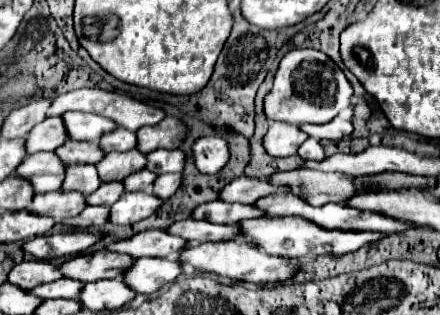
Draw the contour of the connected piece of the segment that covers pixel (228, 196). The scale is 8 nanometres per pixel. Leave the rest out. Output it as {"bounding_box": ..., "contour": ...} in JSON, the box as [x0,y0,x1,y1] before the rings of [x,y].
{"bounding_box":[218,176,288,204],"contour":[[[240,176],[240,178],[232,180],[230,184],[226,184],[220,190],[218,200],[222,200],[222,202],[254,204],[260,196],[268,196],[268,194],[276,194],[276,192],[288,192],[288,188],[280,188],[280,186],[274,186],[274,184],[268,184],[262,178]]]}

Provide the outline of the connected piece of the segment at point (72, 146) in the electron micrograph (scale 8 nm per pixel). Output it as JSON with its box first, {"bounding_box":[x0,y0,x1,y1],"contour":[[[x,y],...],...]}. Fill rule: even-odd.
{"bounding_box":[54,140,104,164],"contour":[[[68,140],[68,144],[64,142],[54,152],[64,164],[96,164],[96,160],[100,160],[100,156],[104,156],[104,152],[100,152],[98,144],[74,142],[74,140]]]}

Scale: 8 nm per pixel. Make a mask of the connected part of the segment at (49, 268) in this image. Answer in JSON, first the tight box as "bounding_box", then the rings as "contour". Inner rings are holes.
{"bounding_box":[6,260,56,290],"contour":[[[30,260],[30,262],[22,262],[22,264],[16,264],[8,276],[6,276],[6,282],[22,288],[22,290],[28,290],[28,288],[34,288],[38,284],[46,284],[46,282],[54,282],[56,278],[56,266],[50,264],[50,262],[40,262],[40,260]]]}

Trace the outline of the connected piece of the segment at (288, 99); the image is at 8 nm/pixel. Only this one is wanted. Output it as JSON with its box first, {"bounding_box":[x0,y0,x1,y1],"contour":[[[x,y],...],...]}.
{"bounding_box":[264,50,352,124],"contour":[[[290,50],[276,72],[274,86],[264,98],[264,114],[268,120],[288,124],[324,124],[332,120],[340,110],[350,106],[352,86],[342,70],[318,50]]]}

